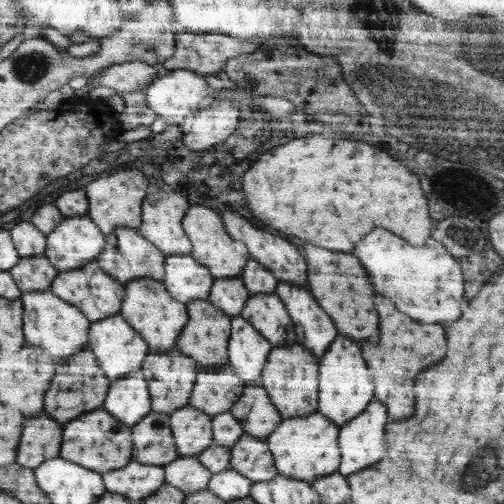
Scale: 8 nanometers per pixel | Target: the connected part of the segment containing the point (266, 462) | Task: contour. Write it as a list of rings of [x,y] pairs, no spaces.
[[[242,434],[230,447],[230,467],[244,474],[251,483],[271,482],[278,470],[265,440]]]

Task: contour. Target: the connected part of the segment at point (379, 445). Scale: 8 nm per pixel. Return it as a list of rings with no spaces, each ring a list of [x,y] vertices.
[[[371,401],[367,410],[350,420],[344,427],[339,427],[339,446],[342,462],[339,472],[342,476],[354,474],[366,466],[376,464],[386,456],[384,446],[384,426],[388,424],[386,406],[381,402]]]

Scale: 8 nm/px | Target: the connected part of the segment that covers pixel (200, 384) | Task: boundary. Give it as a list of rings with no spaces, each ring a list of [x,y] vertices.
[[[228,364],[198,369],[190,392],[189,406],[194,406],[214,419],[216,414],[230,410],[232,404],[240,398],[243,387],[243,381]]]

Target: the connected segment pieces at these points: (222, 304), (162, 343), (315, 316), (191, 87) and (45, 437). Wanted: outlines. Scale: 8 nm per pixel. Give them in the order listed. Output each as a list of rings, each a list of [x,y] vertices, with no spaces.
[[[240,277],[218,278],[212,283],[207,300],[228,316],[239,316],[252,293],[244,286]]]
[[[152,278],[132,280],[125,284],[125,288],[126,295],[119,314],[147,342],[150,352],[168,352],[176,348],[183,328],[187,326],[190,319],[187,305],[173,297],[162,281],[152,280]]]
[[[280,282],[275,293],[291,314],[298,343],[314,356],[322,358],[338,335],[334,320],[324,312],[308,288]]]
[[[174,69],[166,76],[158,76],[145,90],[145,98],[150,110],[154,110],[154,122],[150,125],[154,134],[163,132],[168,124],[180,124],[188,114],[198,112],[198,102],[206,96],[206,82],[204,78],[192,70]]]
[[[36,416],[36,420],[28,420],[28,428],[24,428],[24,440],[20,440],[20,456],[16,456],[16,464],[22,468],[33,470],[40,464],[55,458],[63,446],[63,426],[44,416]]]

